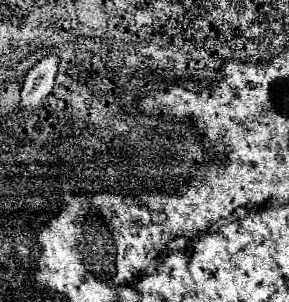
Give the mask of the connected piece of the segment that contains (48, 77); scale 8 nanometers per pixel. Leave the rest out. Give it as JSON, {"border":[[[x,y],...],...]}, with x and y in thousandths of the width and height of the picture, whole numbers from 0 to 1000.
{"border":[[[159,185],[90,245],[90,265],[76,285],[76,331],[69,331],[69,351],[90,371],[111,371],[118,358],[131,358],[138,338],[180,305],[201,219],[208,219],[201,185]]]}

